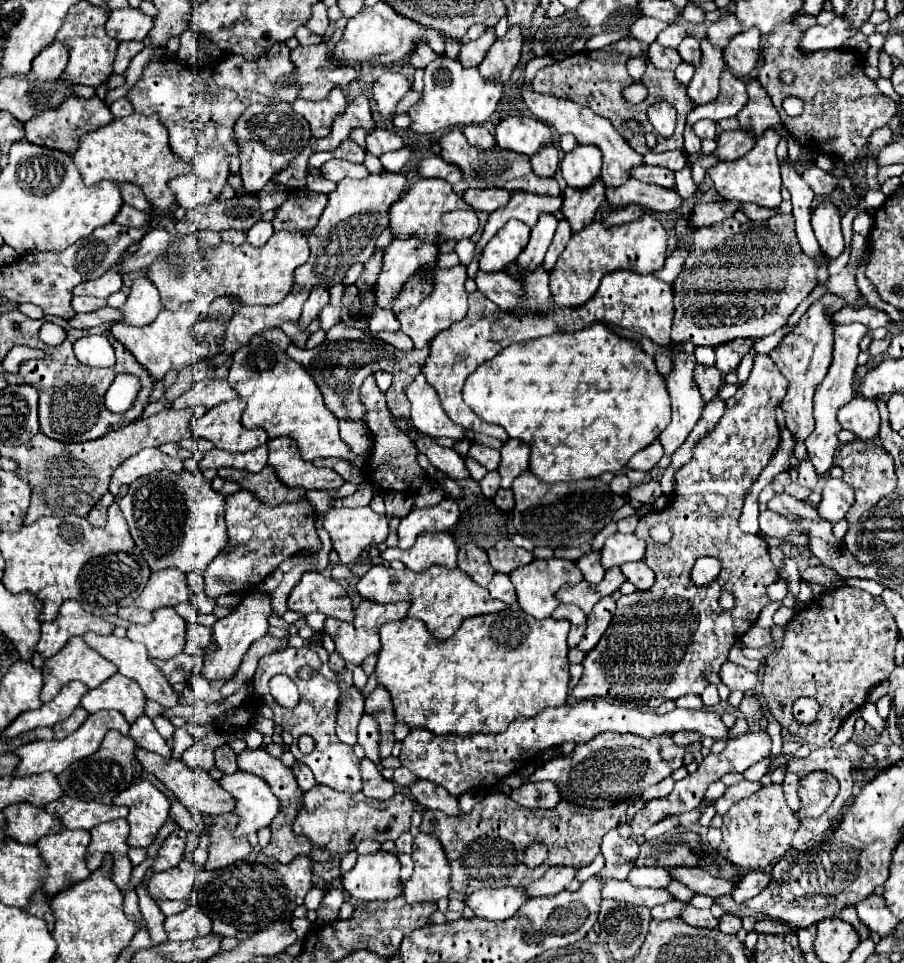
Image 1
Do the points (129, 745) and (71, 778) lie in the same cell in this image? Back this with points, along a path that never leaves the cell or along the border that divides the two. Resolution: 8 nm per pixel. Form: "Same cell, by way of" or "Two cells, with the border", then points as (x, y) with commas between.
Same cell, by way of (99, 759)

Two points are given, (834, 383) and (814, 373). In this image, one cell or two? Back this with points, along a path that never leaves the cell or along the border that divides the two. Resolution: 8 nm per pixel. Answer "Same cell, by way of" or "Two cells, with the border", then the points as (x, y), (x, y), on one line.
Two cells, with the border (812, 433), (813, 428), (815, 428), (815, 417), (813, 414), (814, 395), (817, 388), (826, 378), (833, 359), (835, 343), (834, 325)

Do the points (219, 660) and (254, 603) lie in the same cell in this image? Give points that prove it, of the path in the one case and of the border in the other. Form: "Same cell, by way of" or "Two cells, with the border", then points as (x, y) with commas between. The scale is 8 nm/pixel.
Same cell, by way of (242, 645), (250, 617)

